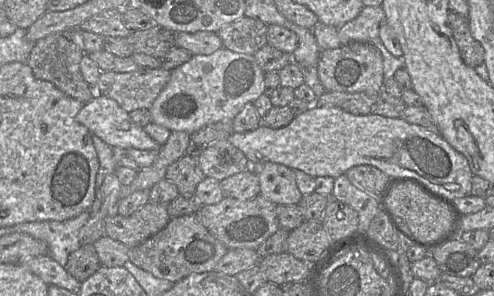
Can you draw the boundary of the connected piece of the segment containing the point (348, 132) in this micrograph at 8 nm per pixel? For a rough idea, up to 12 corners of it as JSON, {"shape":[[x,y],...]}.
{"shape":[[312,105],[228,139],[250,165],[334,179],[371,165],[452,200],[465,156],[436,128]]}

